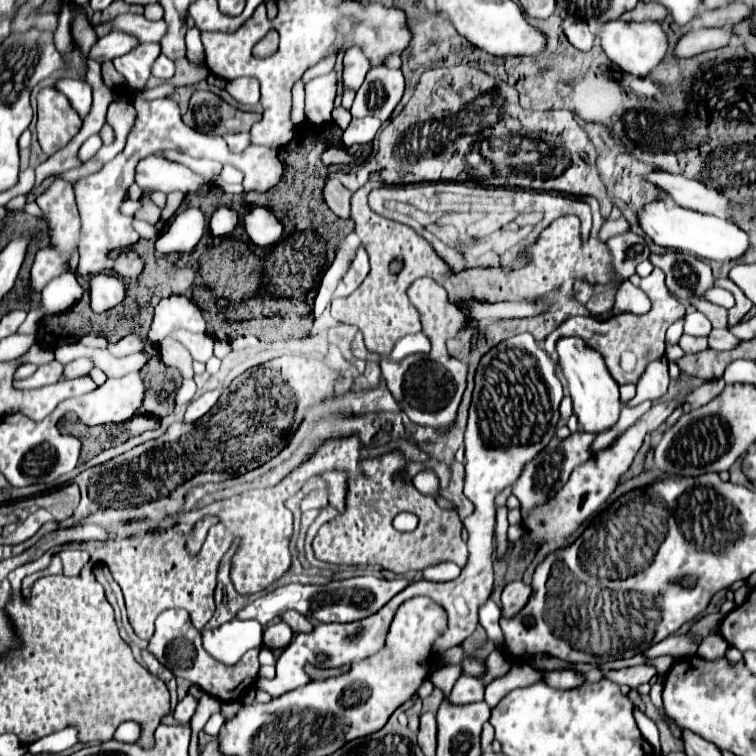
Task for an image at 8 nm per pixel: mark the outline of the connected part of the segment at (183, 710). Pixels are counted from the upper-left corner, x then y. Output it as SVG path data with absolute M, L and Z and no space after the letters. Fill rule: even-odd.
M186 696L186 698L180 700L180 702L176 704L176 708L174 708L174 718L176 718L176 722L180 722L180 724L188 722L188 720L192 718L194 710L196 710L196 700L194 700L192 696Z

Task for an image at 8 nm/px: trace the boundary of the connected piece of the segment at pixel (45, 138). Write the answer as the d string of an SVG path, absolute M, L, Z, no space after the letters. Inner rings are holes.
M42 88L38 100L38 142L42 150L52 156L66 146L80 130L82 118L72 108L68 98L56 88Z

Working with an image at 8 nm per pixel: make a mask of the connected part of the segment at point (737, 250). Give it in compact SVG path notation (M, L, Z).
M666 200L646 202L642 206L642 210L638 212L638 224L658 246L686 250L692 256L700 256L706 260L726 262L726 260L734 260L734 258L742 256L748 250L748 234L744 230L740 230L736 224L732 224L724 218L716 218L716 216L708 216L708 214L696 212L696 210L682 208L682 206L678 206L674 202L666 202Z

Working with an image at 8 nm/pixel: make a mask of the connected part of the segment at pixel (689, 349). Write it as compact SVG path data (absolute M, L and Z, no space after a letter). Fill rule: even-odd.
M682 334L680 340L678 340L680 348L686 352L686 354L696 354L704 348L708 348L706 344L706 338L698 338L698 336L690 336L690 334Z

